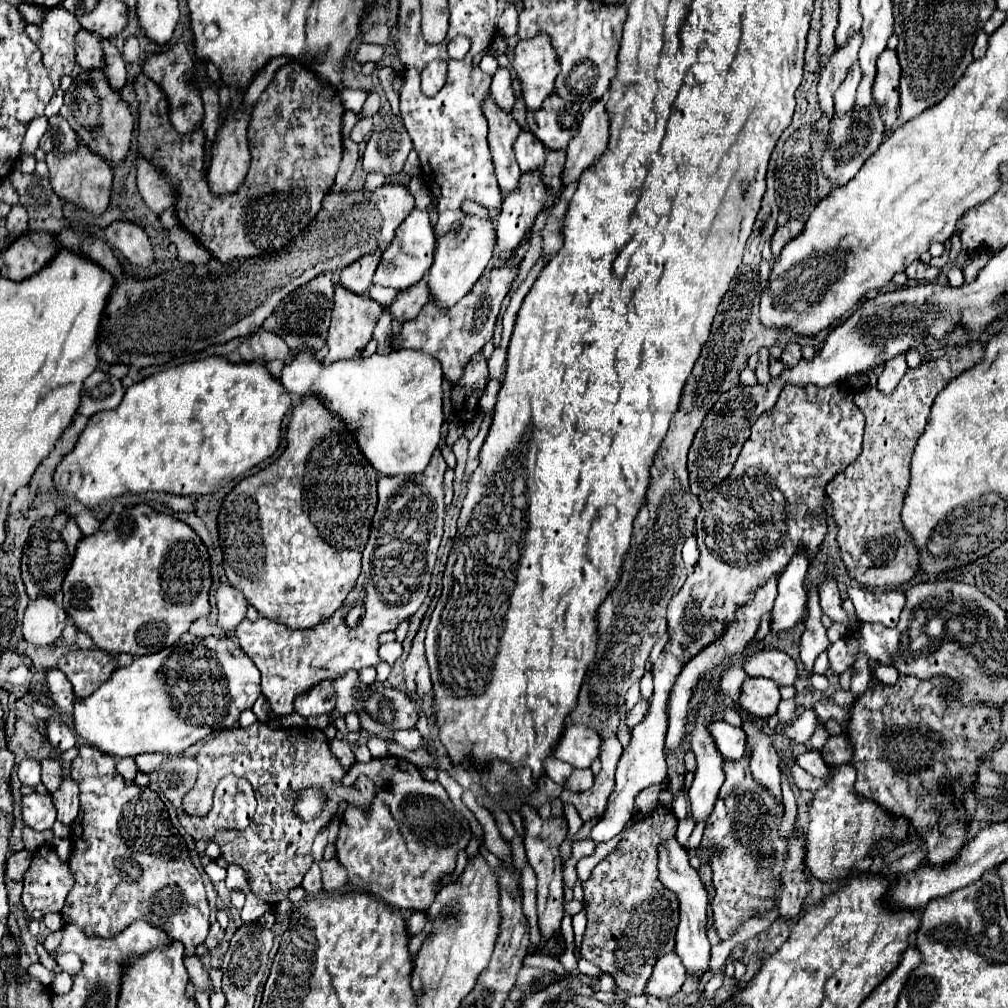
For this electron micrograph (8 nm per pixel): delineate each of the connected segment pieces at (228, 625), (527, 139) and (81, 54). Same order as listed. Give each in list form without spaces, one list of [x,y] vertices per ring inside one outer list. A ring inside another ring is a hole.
[[[221,585],[217,589],[217,609],[219,609],[219,627],[231,633],[247,615],[247,599],[241,595],[241,591],[229,585]]]
[[[523,129],[519,133],[517,141],[513,143],[513,151],[521,167],[521,173],[525,175],[533,171],[541,171],[545,165],[545,157],[549,153],[549,149],[545,149],[545,145],[529,129]]]
[[[79,29],[75,35],[75,53],[77,53],[77,63],[83,69],[103,69],[103,51],[99,45],[99,39],[95,33]]]

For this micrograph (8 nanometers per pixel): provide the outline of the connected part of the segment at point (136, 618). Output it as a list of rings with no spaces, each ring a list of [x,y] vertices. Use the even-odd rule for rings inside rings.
[[[141,503],[125,509],[119,517],[111,515],[95,535],[81,539],[63,583],[63,603],[77,629],[91,635],[101,651],[111,655],[131,653],[139,657],[175,645],[179,637],[189,631],[193,621],[209,615],[211,583],[211,559],[201,537],[187,523],[171,519],[171,515]]]

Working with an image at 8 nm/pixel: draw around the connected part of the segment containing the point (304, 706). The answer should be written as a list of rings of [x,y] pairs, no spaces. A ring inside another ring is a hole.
[[[329,681],[317,683],[309,691],[295,697],[293,703],[295,713],[303,717],[315,717],[315,715],[327,715],[333,711],[333,687]]]

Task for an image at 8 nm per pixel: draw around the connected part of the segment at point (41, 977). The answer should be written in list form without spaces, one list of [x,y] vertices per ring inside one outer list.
[[[33,963],[33,965],[29,967],[29,973],[31,973],[31,977],[35,977],[39,983],[45,983],[45,987],[51,985],[53,979],[55,979],[55,973],[49,971],[49,969],[47,969],[45,965],[41,965],[41,963]]]

